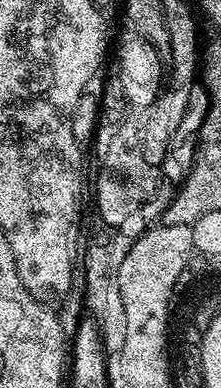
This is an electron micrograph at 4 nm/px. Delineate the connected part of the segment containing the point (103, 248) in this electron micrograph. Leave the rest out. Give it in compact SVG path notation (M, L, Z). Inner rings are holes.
M95 221L84 244L84 284L86 286L86 304L91 319L97 324L107 355L121 355L126 335L126 317L124 302L121 299L117 272L120 264L130 251L131 239L124 236L118 229Z

